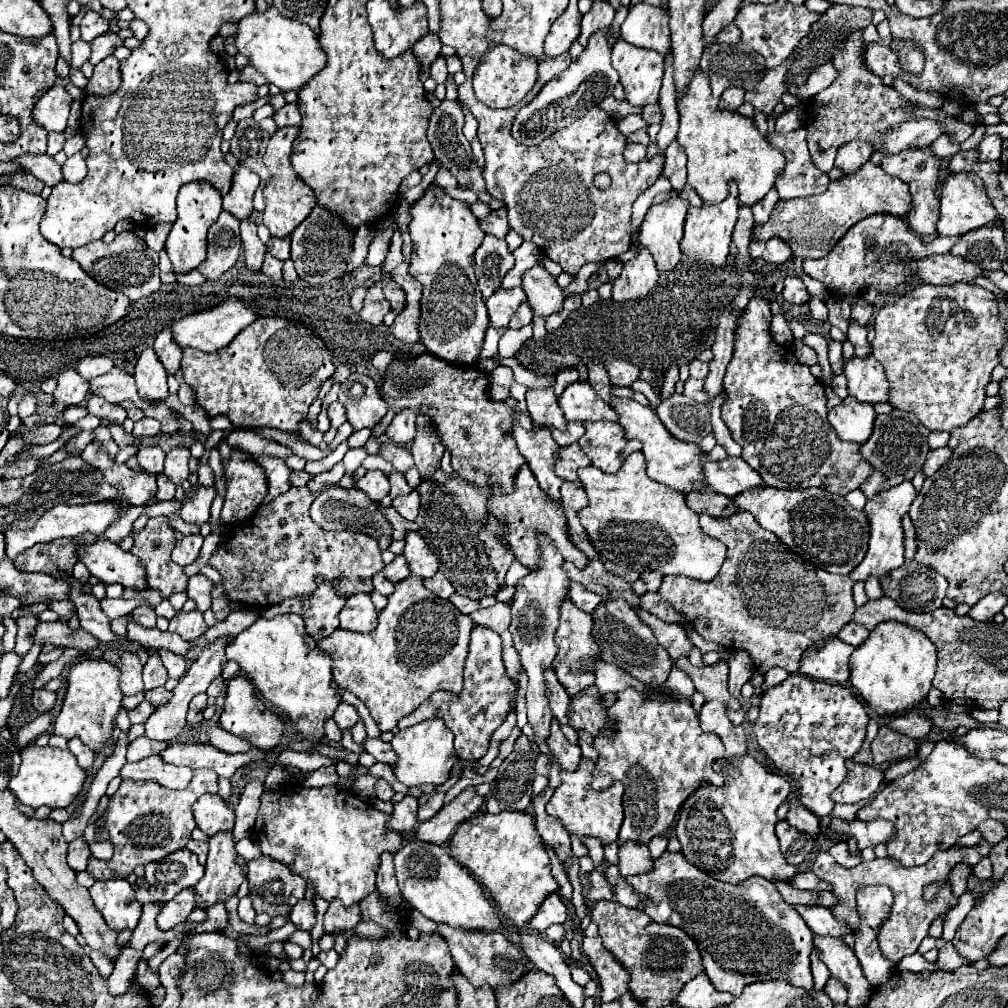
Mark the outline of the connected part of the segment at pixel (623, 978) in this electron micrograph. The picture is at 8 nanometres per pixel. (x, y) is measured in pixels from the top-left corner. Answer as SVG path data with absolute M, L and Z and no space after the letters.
M584 937L582 953L588 957L590 965L596 969L600 977L602 987L602 1001L616 1001L628 991L630 975L624 971L622 963L618 963L616 957L610 955L610 951L602 945L602 939L596 937Z

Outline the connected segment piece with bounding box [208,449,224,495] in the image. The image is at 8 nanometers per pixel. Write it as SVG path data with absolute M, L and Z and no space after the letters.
M216 449L210 451L208 463L210 463L210 467L214 469L214 475L216 475L216 489L218 489L220 495L224 495L224 483L222 483L222 475L224 475L224 471L222 471L222 457L218 455Z

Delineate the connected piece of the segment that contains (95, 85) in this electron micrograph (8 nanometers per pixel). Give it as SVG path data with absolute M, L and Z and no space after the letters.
M108 57L94 67L94 75L86 85L88 95L112 95L120 87L120 63L116 57Z

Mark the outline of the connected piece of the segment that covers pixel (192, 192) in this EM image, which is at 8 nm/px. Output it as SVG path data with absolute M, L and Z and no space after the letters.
M194 181L180 189L178 219L174 221L166 239L166 253L170 257L174 273L190 273L206 259L206 233L220 213L222 213L222 195L208 183Z

